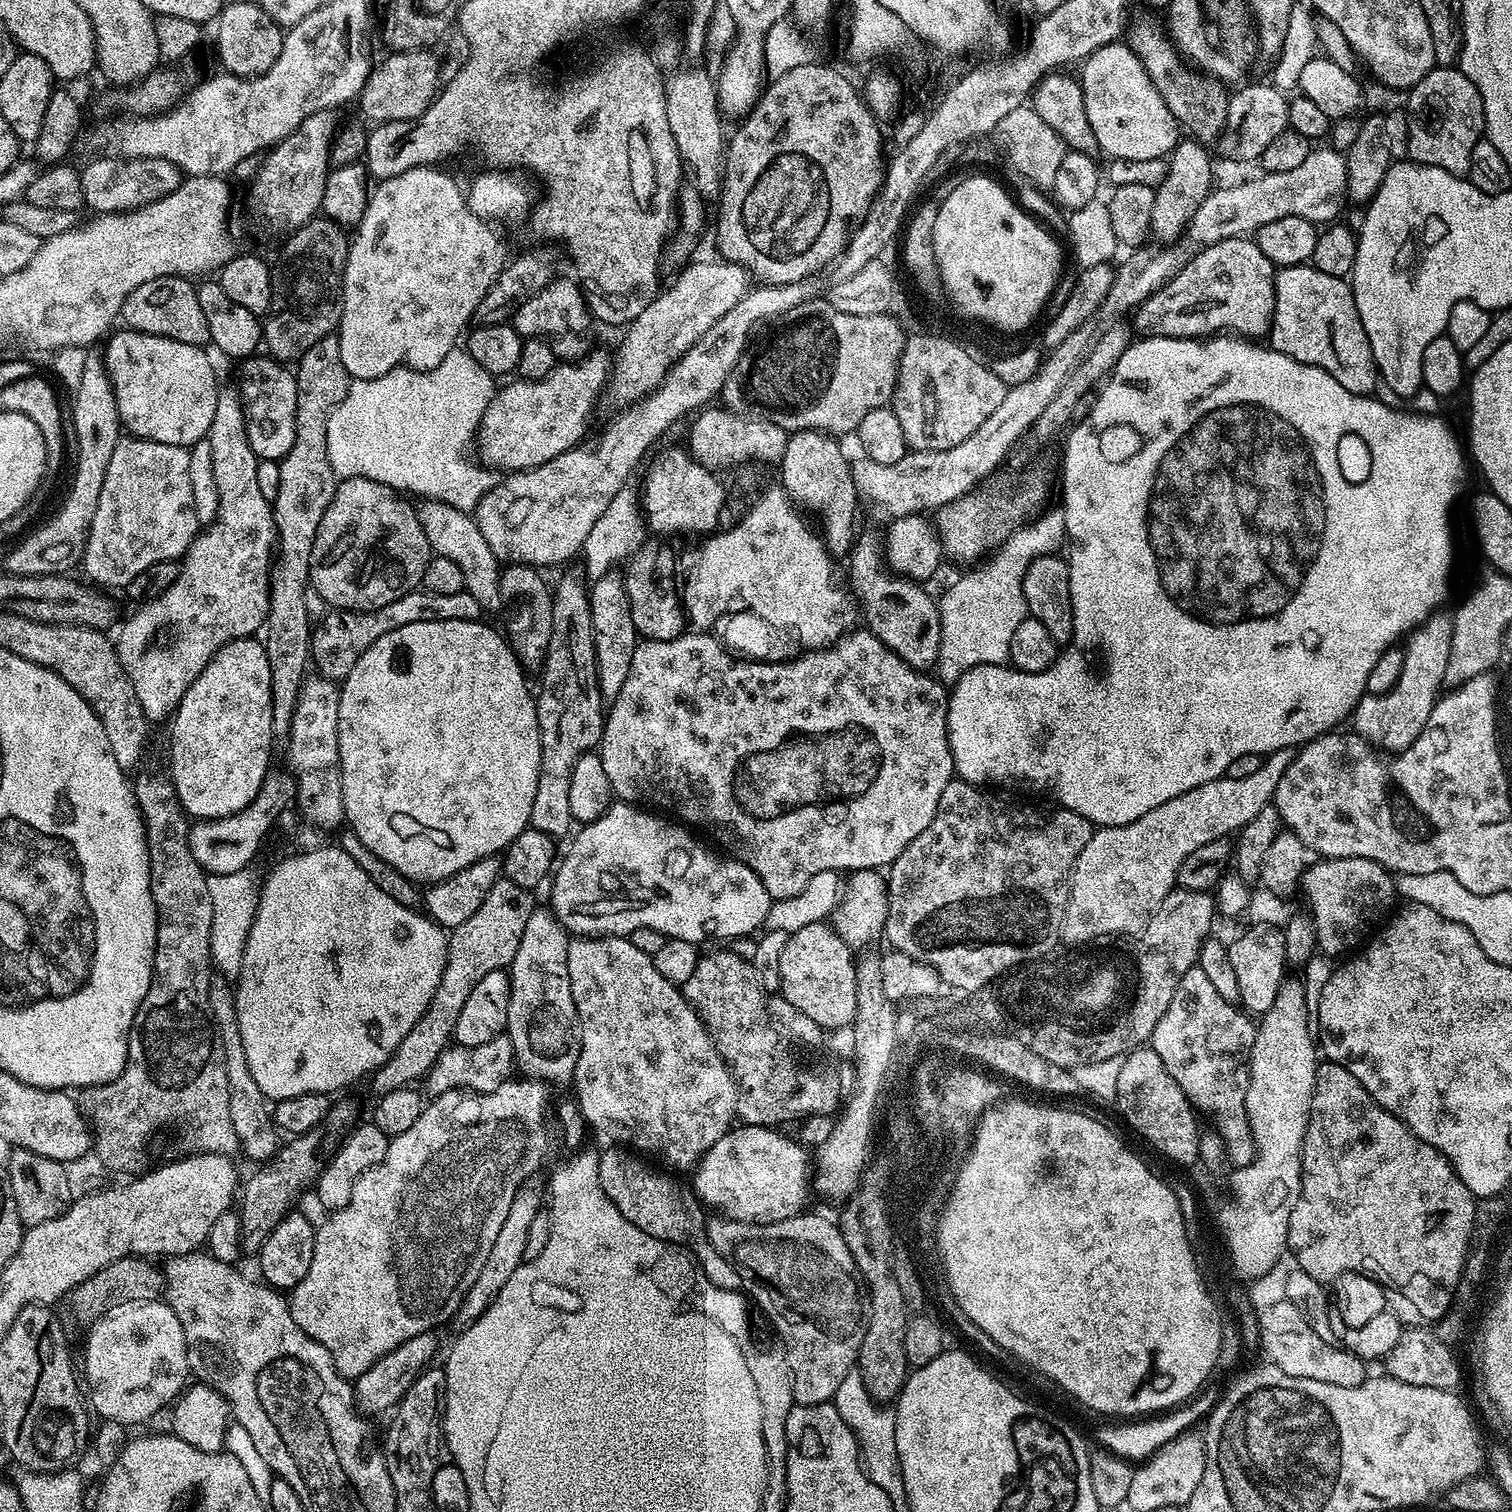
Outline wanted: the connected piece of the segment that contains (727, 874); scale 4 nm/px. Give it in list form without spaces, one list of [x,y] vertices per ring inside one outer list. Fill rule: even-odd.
[[[613,802],[609,804],[608,808],[597,820],[583,825],[579,829],[580,833],[577,831],[571,837],[571,840],[573,839],[572,845],[569,846],[568,853],[564,856],[564,861],[561,864],[559,861],[558,867],[555,869],[554,875],[550,880],[550,885],[552,884],[552,901],[550,901],[550,907],[552,913],[560,919],[560,924],[564,929],[576,936],[627,937],[629,933],[639,928],[649,928],[650,930],[661,932],[667,938],[684,939],[686,942],[694,945],[699,945],[701,943],[700,940],[732,940],[735,936],[748,936],[751,932],[756,931],[756,933],[759,933],[765,927],[765,920],[768,912],[771,910],[773,898],[766,890],[764,883],[758,878],[758,874],[754,874],[754,870],[750,870],[750,866],[746,866],[731,854],[721,854],[719,851],[716,851],[717,853],[707,852],[691,836],[693,833],[687,827],[681,826],[679,823],[676,823],[677,825],[671,824],[670,821],[663,820],[663,818],[668,818],[665,818],[663,815],[660,815],[661,817],[655,816],[655,814],[660,815],[655,811],[645,810],[643,807],[637,806],[632,802]]]

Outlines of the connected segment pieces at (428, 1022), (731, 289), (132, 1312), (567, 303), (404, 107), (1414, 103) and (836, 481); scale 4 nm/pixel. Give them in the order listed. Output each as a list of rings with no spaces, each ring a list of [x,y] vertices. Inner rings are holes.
[[[501,878],[494,890],[486,894],[486,902],[478,906],[478,914],[466,918],[462,926],[451,929],[446,966],[438,982],[438,990],[434,990],[430,1006],[422,1014],[422,1018],[418,1018],[410,1034],[402,1038],[398,1050],[394,1050],[383,1068],[377,1068],[370,1077],[377,1097],[390,1094],[390,1090],[415,1085],[427,1077],[434,1062],[438,1062],[438,1058],[453,1043],[458,1017],[462,1015],[462,1006],[466,1006],[466,998],[470,998],[474,986],[478,986],[478,982],[482,982],[486,974],[507,969],[514,954],[518,954],[522,930],[526,930],[530,914],[538,907],[537,901],[532,901],[532,896],[529,889],[518,886],[507,878]]]
[[[716,260],[685,263],[677,271],[681,272],[677,274],[676,281],[668,289],[665,287],[652,299],[650,306],[646,306],[646,310],[642,310],[642,314],[638,314],[638,318],[627,325],[628,333],[625,334],[616,356],[614,352],[614,379],[610,384],[610,392],[612,388],[612,396],[618,405],[634,404],[642,397],[649,396],[666,378],[674,362],[678,362],[678,358],[682,358],[682,354],[686,354],[686,350],[690,350],[690,346],[694,346],[694,342],[698,342],[698,338],[702,338],[702,334],[706,334],[706,330],[710,330],[710,326],[714,326],[714,322],[722,318],[722,314],[726,314],[726,310],[738,306],[738,302],[747,294],[750,287],[750,274],[747,270],[737,264]]]
[[[163,1299],[135,1300],[129,1304],[114,1306],[97,1318],[87,1332],[82,1376],[83,1379],[84,1376],[88,1379],[86,1392],[90,1397],[91,1407],[92,1404],[96,1407],[97,1417],[125,1426],[143,1425],[156,1410],[169,1407],[189,1383],[186,1334],[182,1334],[182,1322],[178,1322],[178,1314],[174,1314],[172,1307]]]
[[[557,278],[547,284],[538,294],[526,298],[512,315],[511,325],[521,338],[539,338],[548,341],[561,361],[579,360],[589,351],[588,320],[590,309],[581,285],[575,279]],[[573,280],[573,281],[572,281]]]
[[[428,50],[393,51],[384,61],[375,65],[358,97],[360,112],[372,122],[386,120],[416,120],[431,106],[438,91],[436,75],[440,64]]]
[[[1435,66],[1407,93],[1408,155],[1416,164],[1438,166],[1455,176],[1467,177],[1470,154],[1485,135],[1484,107],[1478,86],[1456,66]]]
[[[806,428],[791,433],[786,442],[786,454],[782,454],[778,471],[780,471],[780,480],[784,483],[781,484],[783,491],[788,493],[789,500],[792,501],[793,505],[803,509],[805,513],[813,512],[820,519],[820,524],[824,527],[822,539],[828,551],[832,553],[833,557],[840,558],[840,556],[847,557],[851,553],[852,545],[858,535],[858,527],[856,528],[858,493],[854,486],[849,457],[844,457],[844,452],[836,440],[839,439],[835,435],[818,432],[814,428]]]

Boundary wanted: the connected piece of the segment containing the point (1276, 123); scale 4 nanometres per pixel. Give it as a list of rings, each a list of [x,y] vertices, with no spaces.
[[[1241,85],[1230,95],[1227,106],[1227,126],[1218,142],[1224,155],[1242,162],[1257,161],[1278,134],[1288,127],[1288,100],[1275,85]]]

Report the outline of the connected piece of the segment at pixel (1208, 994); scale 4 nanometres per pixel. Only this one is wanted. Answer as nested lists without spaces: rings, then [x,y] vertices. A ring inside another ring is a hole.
[[[1194,966],[1182,974],[1182,982],[1178,982],[1178,990],[1174,990],[1166,1014],[1158,1018],[1150,1041],[1166,1070],[1170,1070],[1170,1078],[1182,1086],[1188,1101],[1201,1113],[1212,1115],[1216,1123],[1214,1130],[1224,1140],[1227,1159],[1233,1160],[1236,1166],[1249,1164],[1256,1157],[1254,1134],[1246,1114],[1247,1063],[1256,1030],[1253,1017],[1237,1005],[1226,1002],[1226,998],[1214,990],[1205,971]]]

